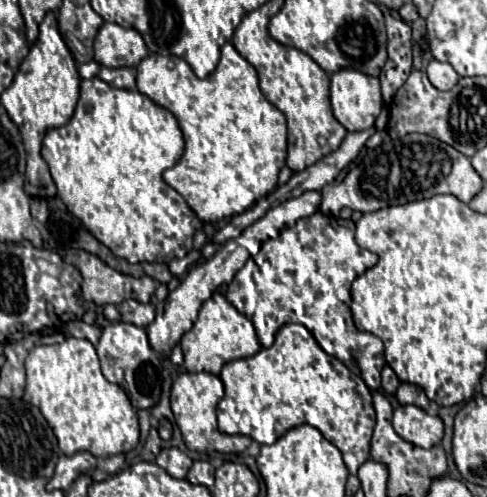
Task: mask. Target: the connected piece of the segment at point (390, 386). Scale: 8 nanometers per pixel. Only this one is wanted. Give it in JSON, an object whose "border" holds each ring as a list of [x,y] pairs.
{"border":[[[385,366],[383,368],[383,374],[381,374],[381,388],[383,388],[383,392],[385,394],[395,394],[395,390],[399,388],[399,378],[397,378],[397,374],[393,374],[393,370],[389,368],[389,366]]]}

